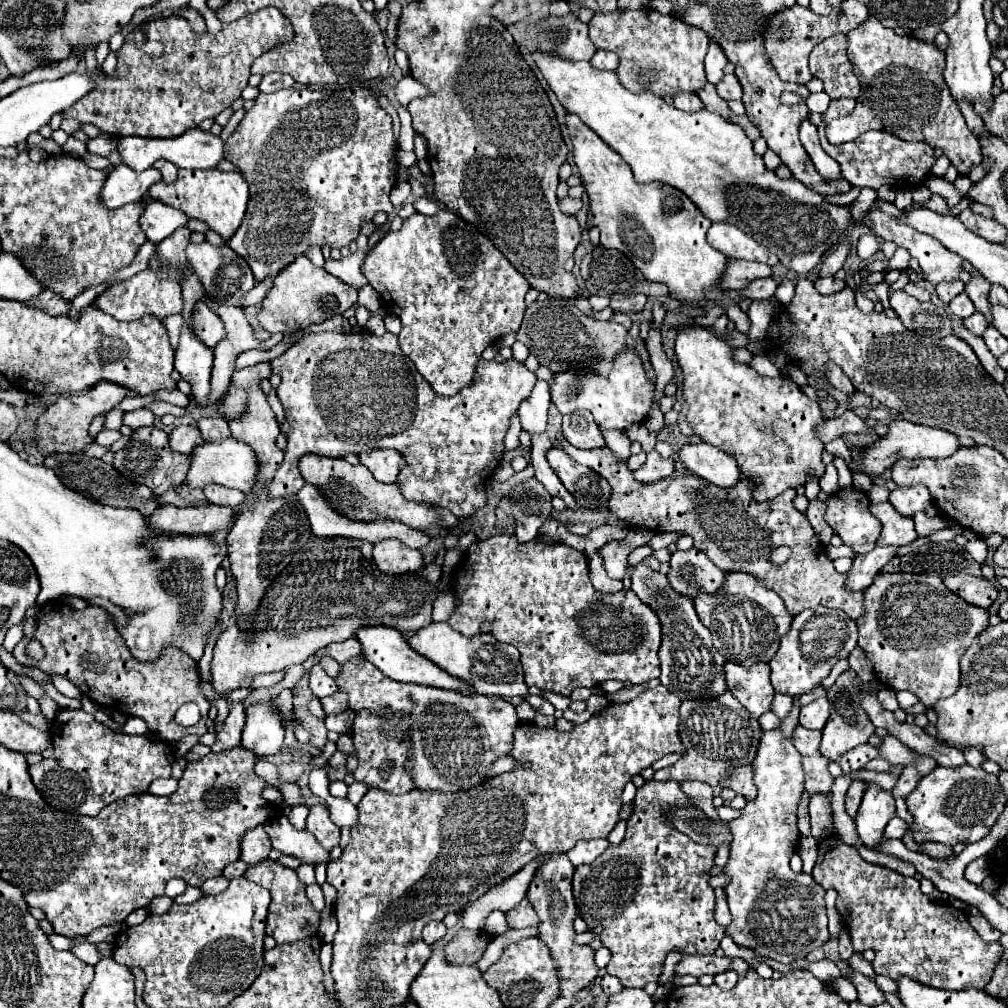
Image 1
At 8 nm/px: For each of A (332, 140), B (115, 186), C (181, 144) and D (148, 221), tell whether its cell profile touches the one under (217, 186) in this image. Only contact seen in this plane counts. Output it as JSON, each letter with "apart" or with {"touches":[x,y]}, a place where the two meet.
{"A":{"touches":[246,204]},"B":{"touches":[151,185]},"C":{"touches":[197,168]},"D":{"touches":[172,206]}}

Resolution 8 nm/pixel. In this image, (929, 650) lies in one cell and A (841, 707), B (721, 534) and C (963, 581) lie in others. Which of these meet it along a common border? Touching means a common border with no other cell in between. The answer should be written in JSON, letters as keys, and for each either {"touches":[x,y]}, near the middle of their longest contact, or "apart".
{"A":{"touches":[880,682]},"B":{"touches":[863,606]},"C":{"touches":[960,598]}}

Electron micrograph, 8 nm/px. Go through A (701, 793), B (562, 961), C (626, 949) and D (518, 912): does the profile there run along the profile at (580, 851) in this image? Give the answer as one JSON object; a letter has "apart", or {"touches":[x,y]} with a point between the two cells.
{"A":"apart","B":{"touches":[570,860]},"C":{"touches":[595,859]},"D":"apart"}

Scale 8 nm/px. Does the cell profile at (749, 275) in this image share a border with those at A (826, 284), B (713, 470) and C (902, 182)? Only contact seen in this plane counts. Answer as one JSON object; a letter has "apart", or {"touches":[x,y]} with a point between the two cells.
{"A":"apart","B":"apart","C":"apart"}

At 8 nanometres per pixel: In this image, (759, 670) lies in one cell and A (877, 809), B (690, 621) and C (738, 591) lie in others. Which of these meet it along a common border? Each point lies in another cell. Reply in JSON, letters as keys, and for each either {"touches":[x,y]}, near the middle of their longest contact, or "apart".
{"A":"apart","B":{"touches":[726,678]},"C":{"touches":[746,666]}}

